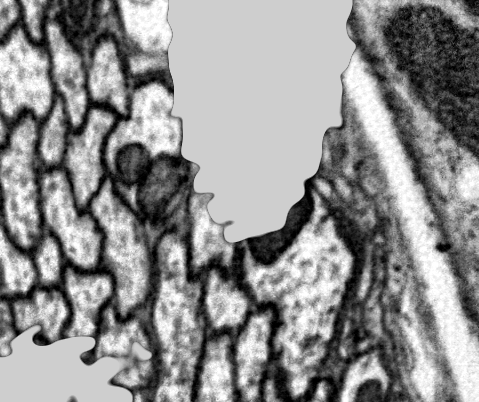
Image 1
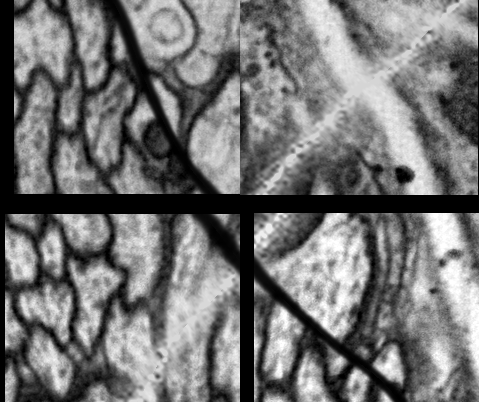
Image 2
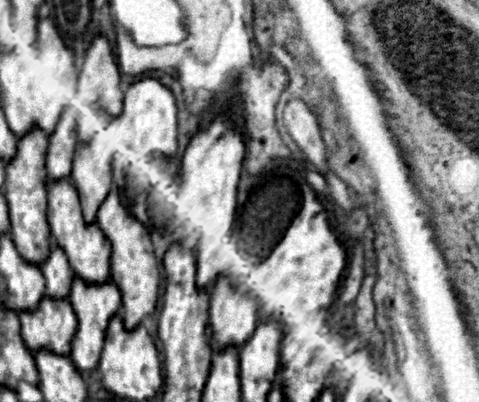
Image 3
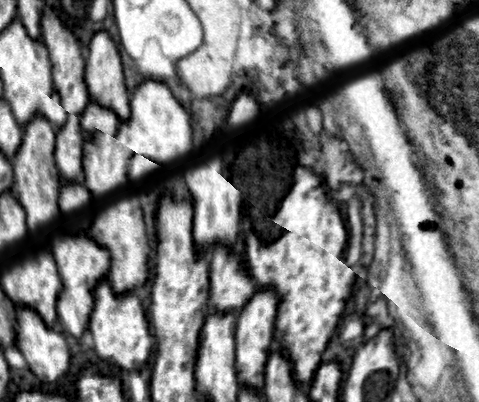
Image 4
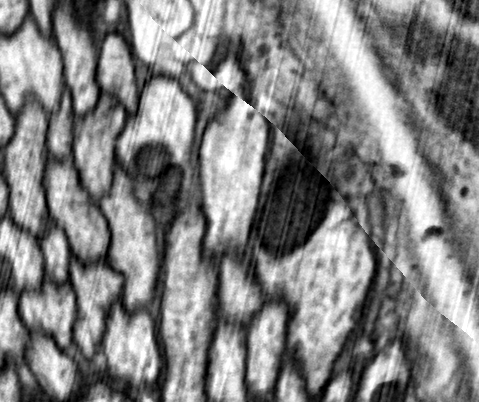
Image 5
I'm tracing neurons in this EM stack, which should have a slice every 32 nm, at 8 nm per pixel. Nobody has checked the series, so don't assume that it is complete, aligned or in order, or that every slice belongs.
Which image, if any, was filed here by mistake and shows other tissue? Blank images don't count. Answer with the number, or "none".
none

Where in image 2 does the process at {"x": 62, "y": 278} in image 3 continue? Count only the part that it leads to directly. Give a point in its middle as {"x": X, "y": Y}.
{"x": 52, "y": 247}

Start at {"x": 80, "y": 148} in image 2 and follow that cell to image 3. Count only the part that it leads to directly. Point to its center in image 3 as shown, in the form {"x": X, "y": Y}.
{"x": 89, "y": 252}

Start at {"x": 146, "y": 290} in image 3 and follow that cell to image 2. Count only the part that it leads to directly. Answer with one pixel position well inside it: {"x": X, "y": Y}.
{"x": 137, "y": 244}

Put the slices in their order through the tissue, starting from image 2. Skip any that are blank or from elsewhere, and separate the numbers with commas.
2, 5, 4, 1, 3

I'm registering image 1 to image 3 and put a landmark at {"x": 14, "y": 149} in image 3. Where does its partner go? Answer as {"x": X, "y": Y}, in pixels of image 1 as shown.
{"x": 7, "y": 143}

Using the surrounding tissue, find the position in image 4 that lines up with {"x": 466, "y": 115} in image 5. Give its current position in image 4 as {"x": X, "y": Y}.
{"x": 458, "y": 103}

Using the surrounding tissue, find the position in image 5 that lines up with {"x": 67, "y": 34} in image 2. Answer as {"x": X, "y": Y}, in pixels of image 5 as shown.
{"x": 56, "y": 55}

